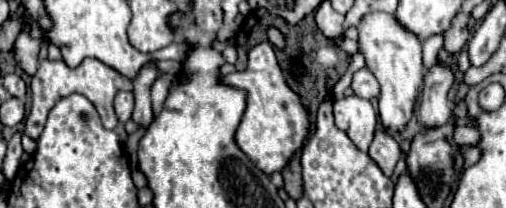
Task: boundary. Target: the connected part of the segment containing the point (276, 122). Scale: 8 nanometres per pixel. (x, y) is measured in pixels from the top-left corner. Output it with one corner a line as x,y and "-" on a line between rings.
261,42
253,46
247,54
247,68
243,72
231,72
229,76
221,76
221,82
247,94
247,108
235,132
237,146
265,174
283,170
289,158
303,146
303,140
309,132
309,116
299,96
285,84
271,42

